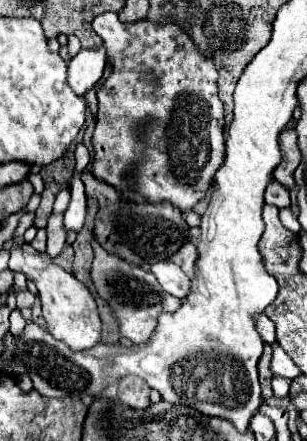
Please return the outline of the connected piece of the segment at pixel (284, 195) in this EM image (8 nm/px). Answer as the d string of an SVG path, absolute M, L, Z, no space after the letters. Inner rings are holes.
M274 180L274 182L266 188L266 204L274 204L274 206L278 206L278 208L290 206L290 194L288 194L288 190L284 190L284 186Z

